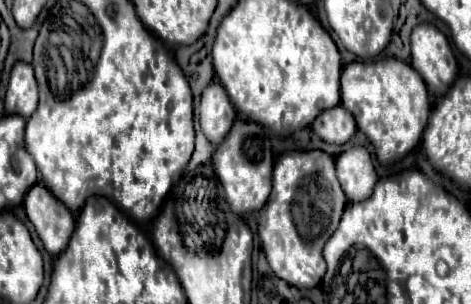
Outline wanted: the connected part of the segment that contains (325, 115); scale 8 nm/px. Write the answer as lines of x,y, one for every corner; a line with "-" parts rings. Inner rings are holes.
337,104
329,110
323,110
315,118
311,128
315,130
315,134
321,140
331,142
331,144
343,144
355,134
357,124
355,124
353,114
349,110
345,110
341,104

